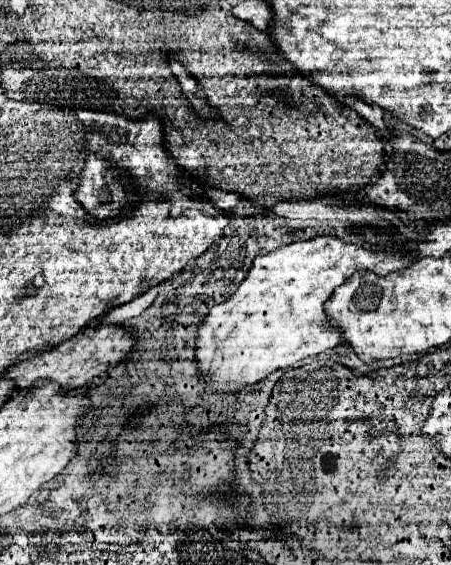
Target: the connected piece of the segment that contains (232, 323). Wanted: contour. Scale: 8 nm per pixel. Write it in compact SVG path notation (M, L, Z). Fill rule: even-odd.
M319 235L309 241L295 241L283 245L263 257L255 257L247 277L241 281L237 291L227 301L215 305L199 329L195 351L195 357L199 361L199 373L211 385L213 391L241 391L243 387L255 385L257 381L265 379L275 369L293 367L309 355L319 355L327 349L337 347L343 341L343 335L341 329L335 327L333 321L329 321L325 313L325 301L355 271L369 269L375 273L393 273L409 267L419 257L417 243L419 241L407 241L397 249L375 253L363 249L361 245L345 243L335 235Z

